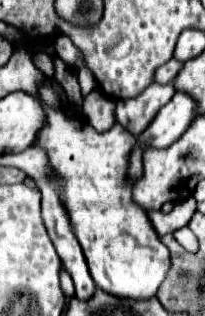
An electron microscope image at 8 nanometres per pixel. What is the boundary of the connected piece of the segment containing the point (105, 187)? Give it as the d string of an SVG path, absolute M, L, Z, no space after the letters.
M44 104L44 110L48 118L36 138L36 144L48 152L48 160L52 162L54 172L60 174L60 196L68 208L70 220L76 230L76 238L80 240L96 288L112 296L130 300L148 300L156 296L170 268L170 252L160 242L160 236L156 236L156 230L152 228L146 210L132 202L132 190L124 182L128 156L136 144L136 138L120 124L114 124L108 132L100 134L84 120L82 114L74 114L68 106L52 110Z

